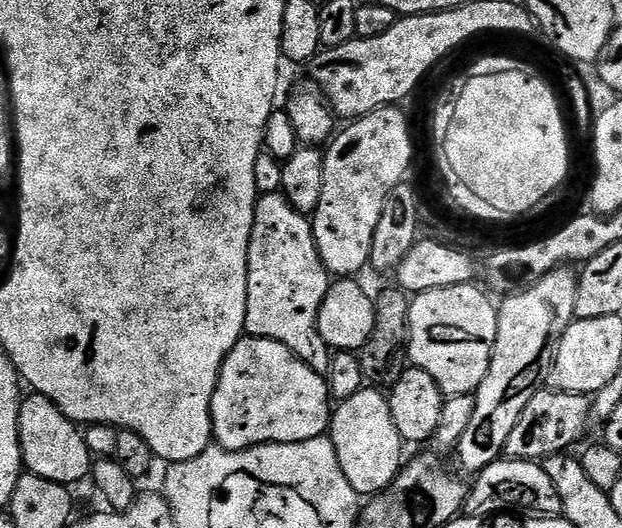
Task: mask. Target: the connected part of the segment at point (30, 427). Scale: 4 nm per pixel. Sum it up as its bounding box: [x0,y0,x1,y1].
[19,394,94,486]

